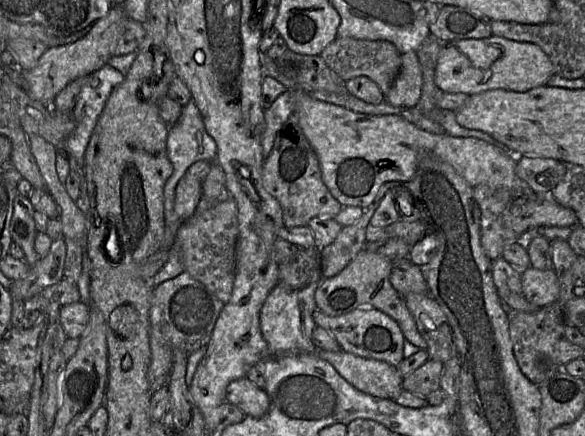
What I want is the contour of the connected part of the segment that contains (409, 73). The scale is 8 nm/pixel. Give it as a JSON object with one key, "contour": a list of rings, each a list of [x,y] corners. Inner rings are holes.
{"contour":[[[414,51],[401,54],[401,68],[385,95],[385,101],[398,108],[414,107],[421,96],[423,76]]]}

